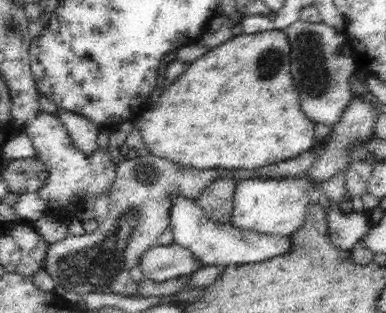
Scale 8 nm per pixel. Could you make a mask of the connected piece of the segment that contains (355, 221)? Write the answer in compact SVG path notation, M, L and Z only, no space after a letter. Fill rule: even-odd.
M330 202L326 211L328 238L341 250L351 250L366 235L370 220L363 212L344 213L338 203Z

